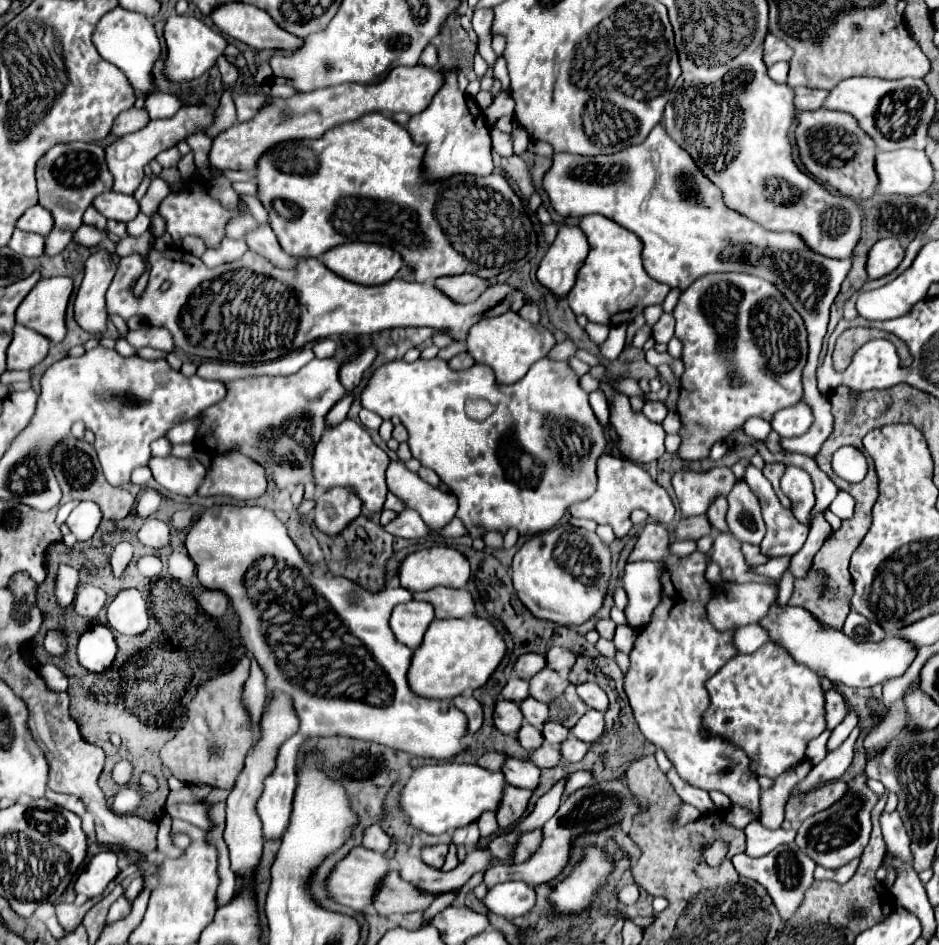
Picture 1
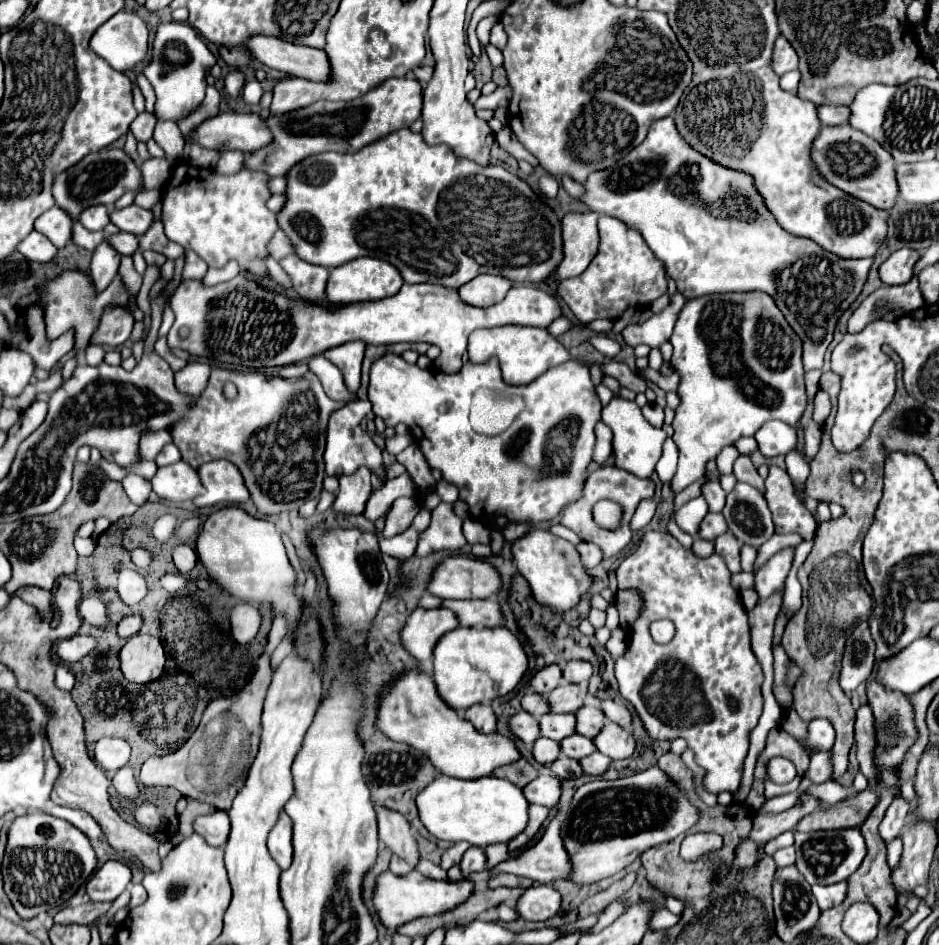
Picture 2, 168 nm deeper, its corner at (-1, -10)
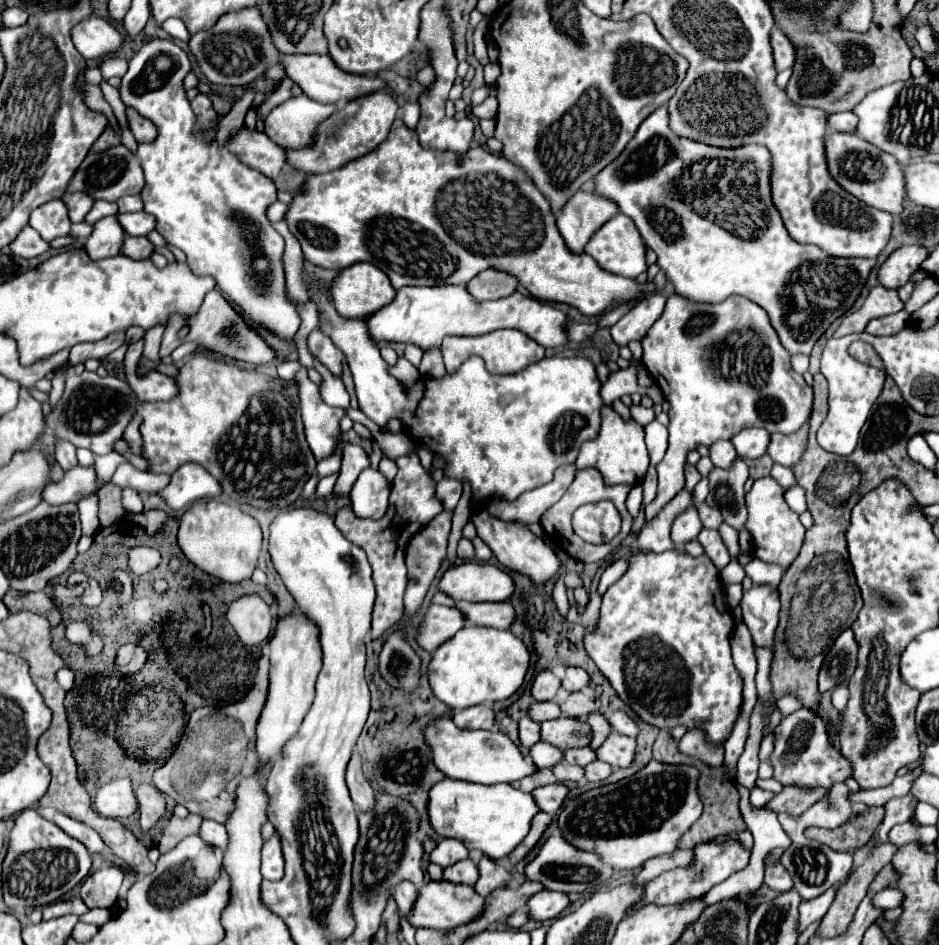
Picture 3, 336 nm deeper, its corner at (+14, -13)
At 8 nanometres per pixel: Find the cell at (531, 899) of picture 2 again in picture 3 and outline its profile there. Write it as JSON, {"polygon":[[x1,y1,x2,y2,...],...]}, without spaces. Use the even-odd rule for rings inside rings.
{"polygon":[[541,891,529,899,529,913,535,921,547,921,559,917,567,905,571,903,567,893,557,893,557,891]]}

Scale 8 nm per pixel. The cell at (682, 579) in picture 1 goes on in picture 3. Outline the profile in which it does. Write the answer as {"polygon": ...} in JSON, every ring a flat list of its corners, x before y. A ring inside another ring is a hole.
{"polygon":[[677,549,659,555,635,555,627,573,603,595,595,629,583,635,587,655,609,679,621,701,643,721,659,729,673,729,675,725,701,727,713,743,723,743,731,735,743,701,743,681,733,665,729,645,735,621,727,611,721,589,719,571,707,555,691,557]]}

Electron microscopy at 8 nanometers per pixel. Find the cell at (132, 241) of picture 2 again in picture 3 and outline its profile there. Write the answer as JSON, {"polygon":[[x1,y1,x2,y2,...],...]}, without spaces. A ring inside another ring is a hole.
{"polygon":[[125,237,125,245,123,245,123,253,127,257,133,259,147,259,153,253,153,243,147,237]]}

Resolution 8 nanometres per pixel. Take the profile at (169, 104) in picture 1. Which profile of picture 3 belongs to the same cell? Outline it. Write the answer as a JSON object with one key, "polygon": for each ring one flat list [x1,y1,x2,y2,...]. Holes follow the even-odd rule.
{"polygon":[[107,57,101,65,103,77,123,77,127,73,127,61,121,57]]}

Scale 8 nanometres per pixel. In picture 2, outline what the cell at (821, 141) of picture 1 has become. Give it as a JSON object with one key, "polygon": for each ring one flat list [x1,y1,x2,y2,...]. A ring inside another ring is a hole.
{"polygon":[[850,124,822,126,820,134,812,144,810,156,818,174,828,180,828,184,876,208,888,210,894,206,898,194,898,184,894,178,896,162,874,138,862,134,860,130,854,130]]}

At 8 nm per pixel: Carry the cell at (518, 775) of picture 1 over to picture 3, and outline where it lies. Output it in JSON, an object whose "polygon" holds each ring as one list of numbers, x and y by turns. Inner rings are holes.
{"polygon":[[555,783,555,785,545,785,545,787,539,787,531,793,537,801,537,805,541,807,541,811,549,813,549,815,555,815,559,811,559,807,563,805,565,797,569,795,569,787,561,785,561,783]]}

